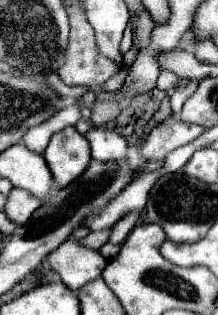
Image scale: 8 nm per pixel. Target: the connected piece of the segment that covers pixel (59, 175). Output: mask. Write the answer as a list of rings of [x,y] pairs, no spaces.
[[[65,128],[55,134],[43,154],[53,180],[59,188],[69,186],[73,178],[79,178],[91,160],[91,148],[85,136],[81,136],[75,128]]]

